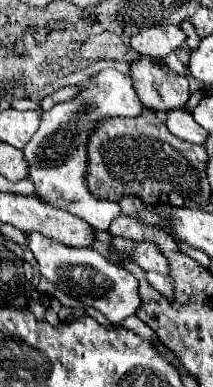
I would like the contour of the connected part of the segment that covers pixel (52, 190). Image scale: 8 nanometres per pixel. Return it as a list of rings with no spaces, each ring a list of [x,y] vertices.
[[[104,70],[94,74],[82,94],[76,98],[56,104],[52,110],[42,114],[40,128],[24,146],[26,162],[30,164],[30,180],[38,190],[38,198],[76,214],[86,220],[96,230],[108,230],[110,222],[118,218],[120,206],[110,200],[98,200],[90,196],[84,176],[86,176],[86,136],[90,128],[102,118],[108,116],[138,116],[142,110],[142,102],[138,100],[130,76],[124,76],[116,70]]]

